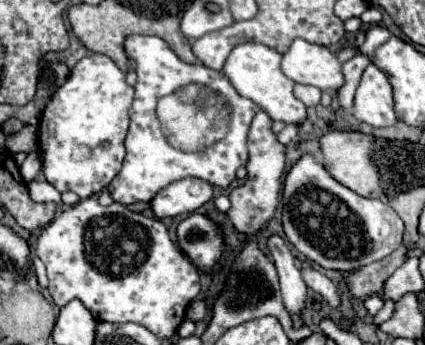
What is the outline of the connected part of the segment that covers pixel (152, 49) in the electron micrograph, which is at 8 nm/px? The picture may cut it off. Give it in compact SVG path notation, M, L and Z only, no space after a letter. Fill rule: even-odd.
M130 35L124 41L124 51L136 63L138 83L134 87L136 95L134 95L134 103L130 107L130 129L126 135L124 165L122 165L122 171L112 179L110 189L108 189L110 195L114 197L114 201L122 203L122 205L130 205L136 201L150 201L160 189L164 189L166 185L180 181L184 177L196 177L196 179L208 181L218 187L228 187L236 179L236 169L244 167L248 163L248 145L246 145L248 127L250 127L254 113L258 111L258 105L254 101L238 95L238 91L232 87L230 79L222 71L208 69L202 63L188 65L188 63L180 61L174 55L174 51L156 35ZM188 83L202 83L202 85L212 87L214 91L222 93L232 107L230 129L228 129L226 137L204 151L194 151L192 145L188 145L188 147L182 145L180 149L172 147L166 141L166 135L162 135L160 121L156 115L158 99L174 93L176 89L180 89Z

